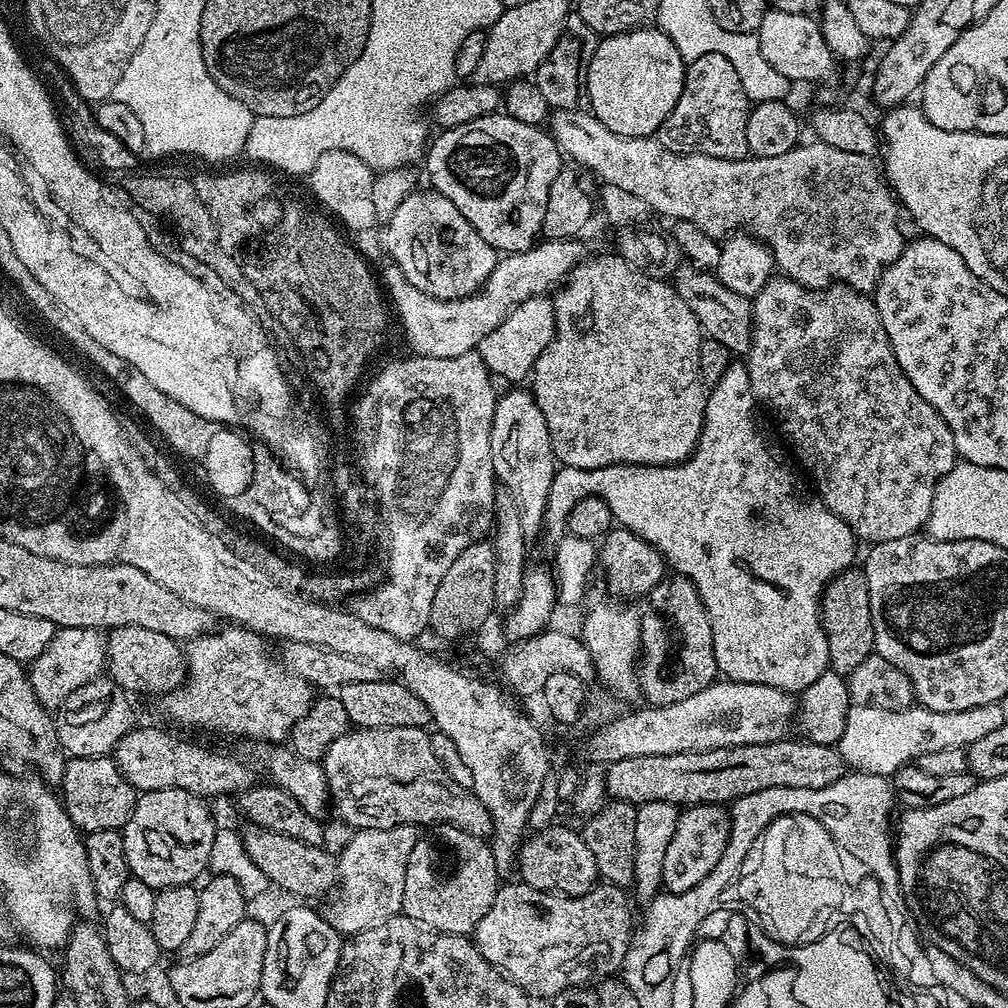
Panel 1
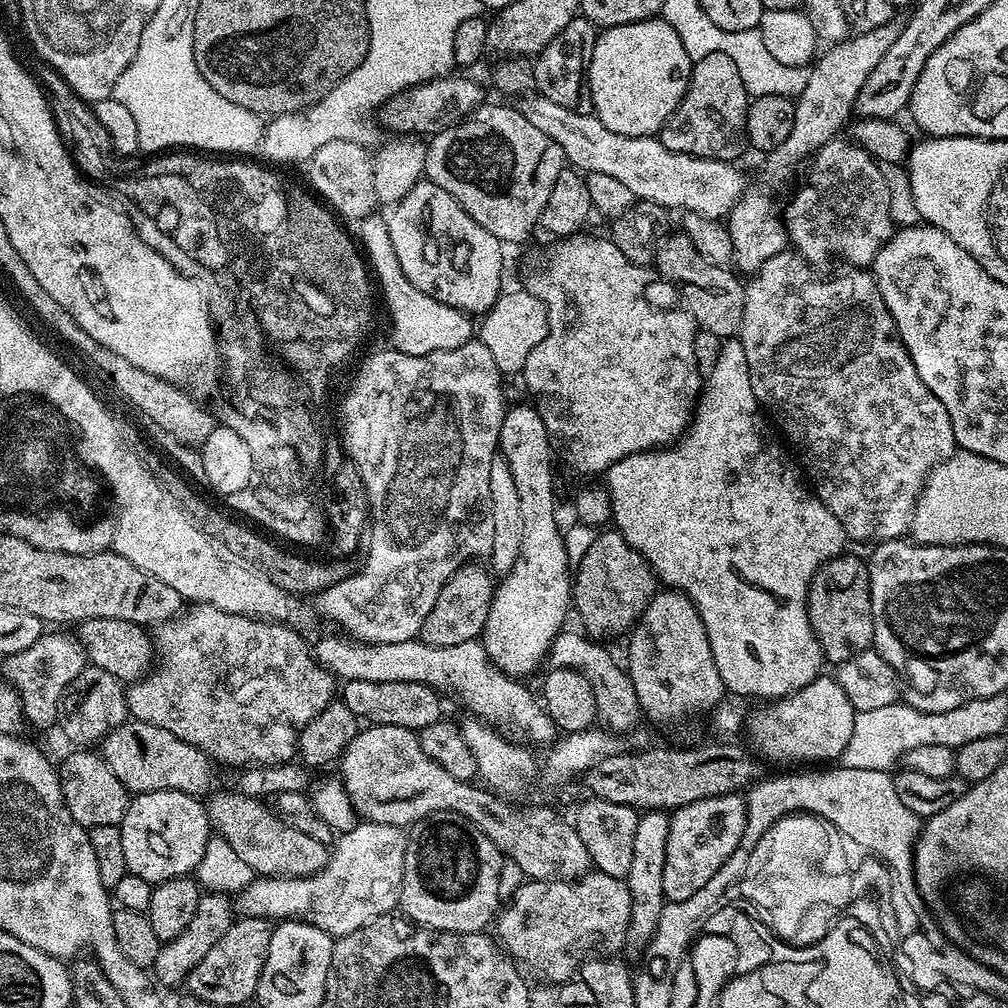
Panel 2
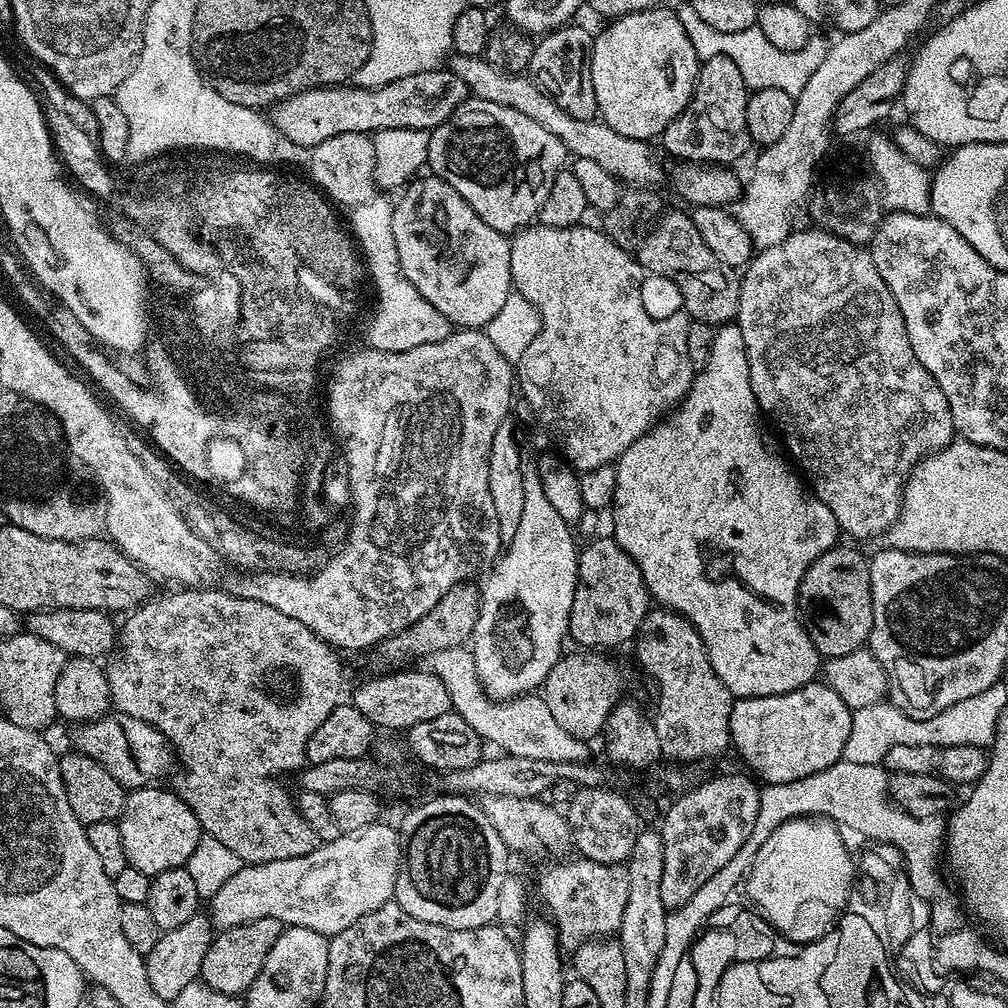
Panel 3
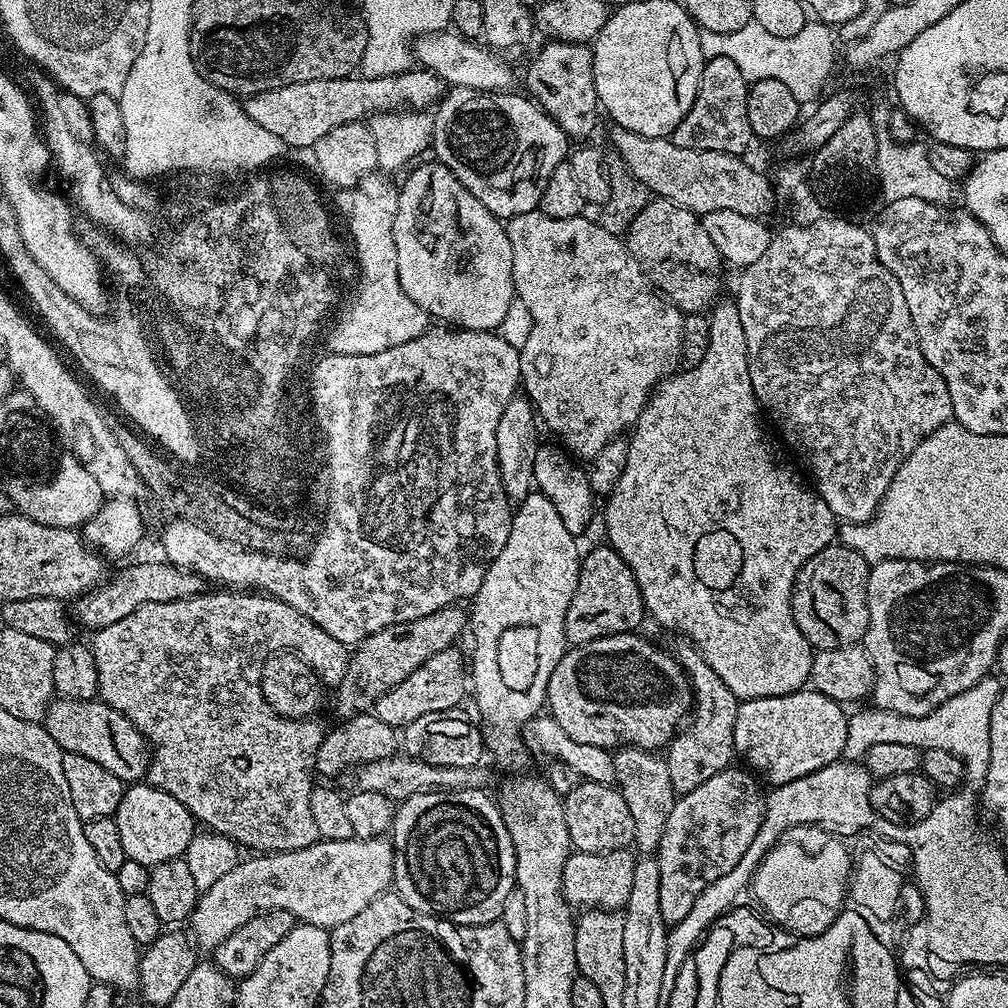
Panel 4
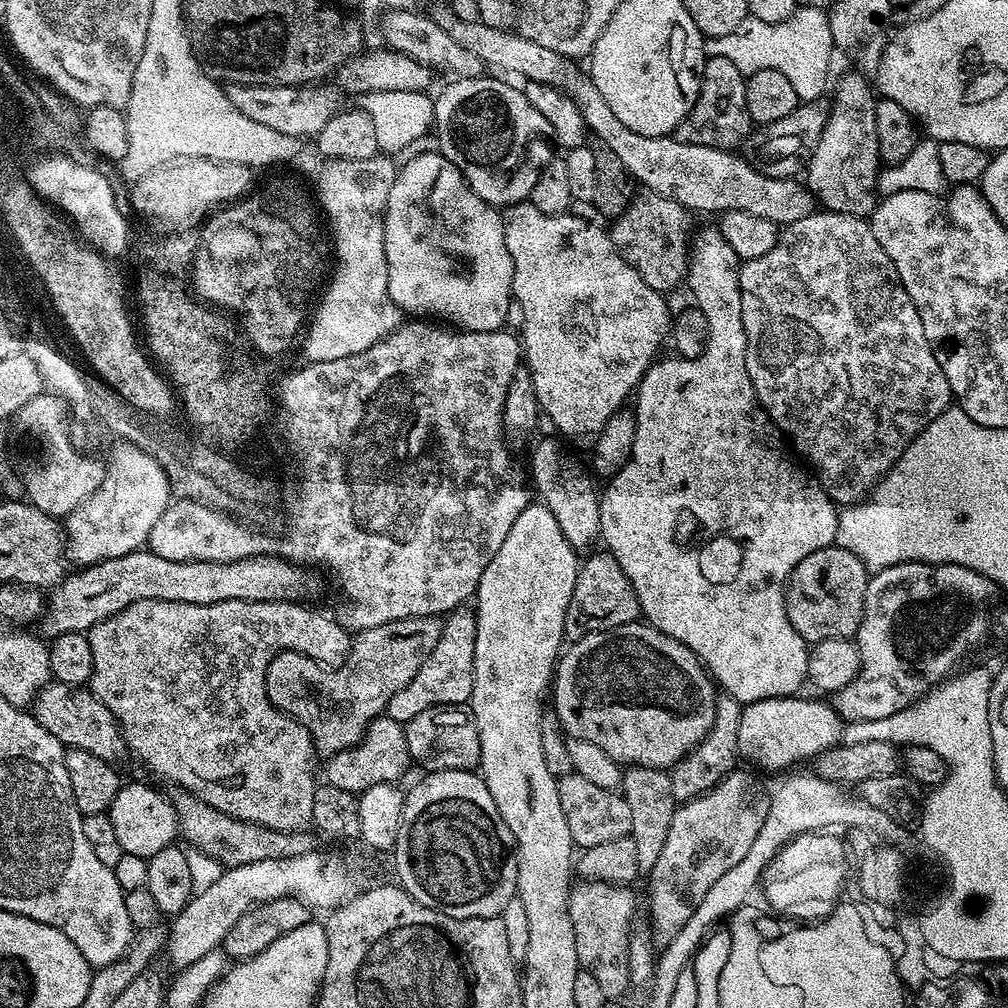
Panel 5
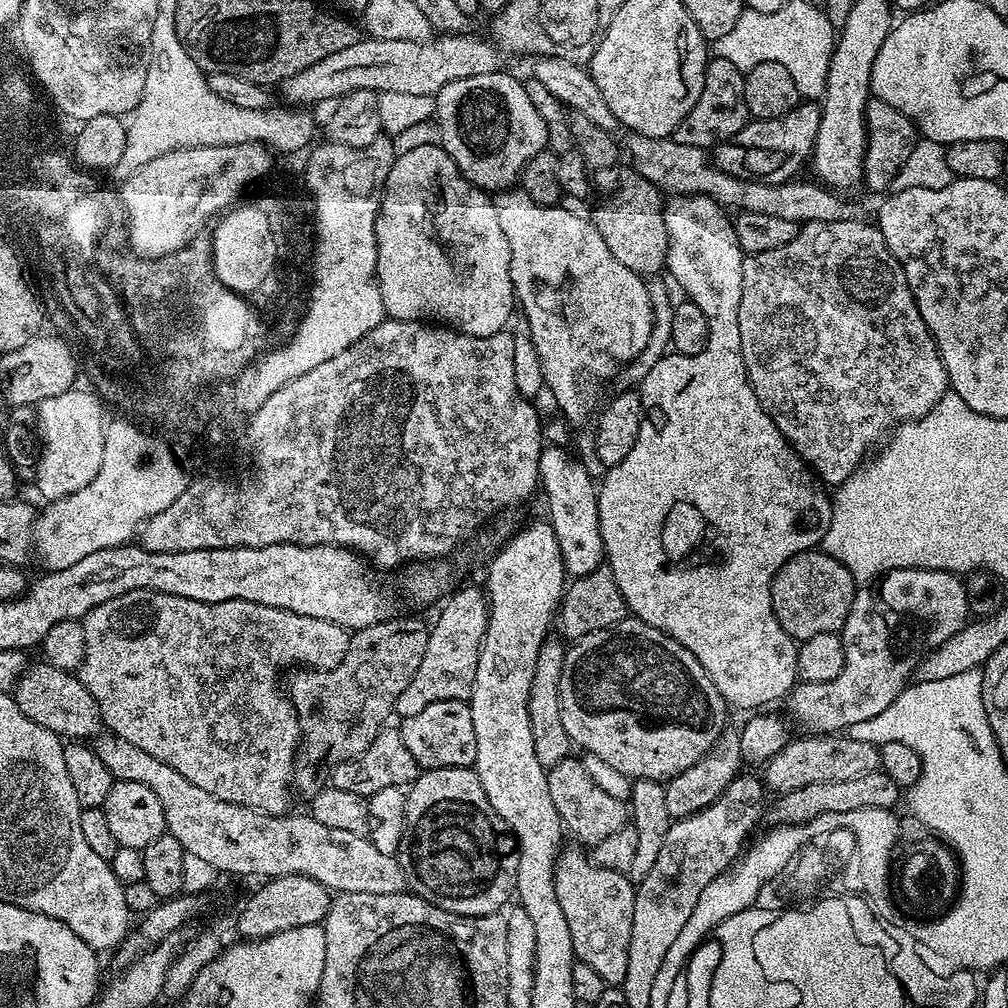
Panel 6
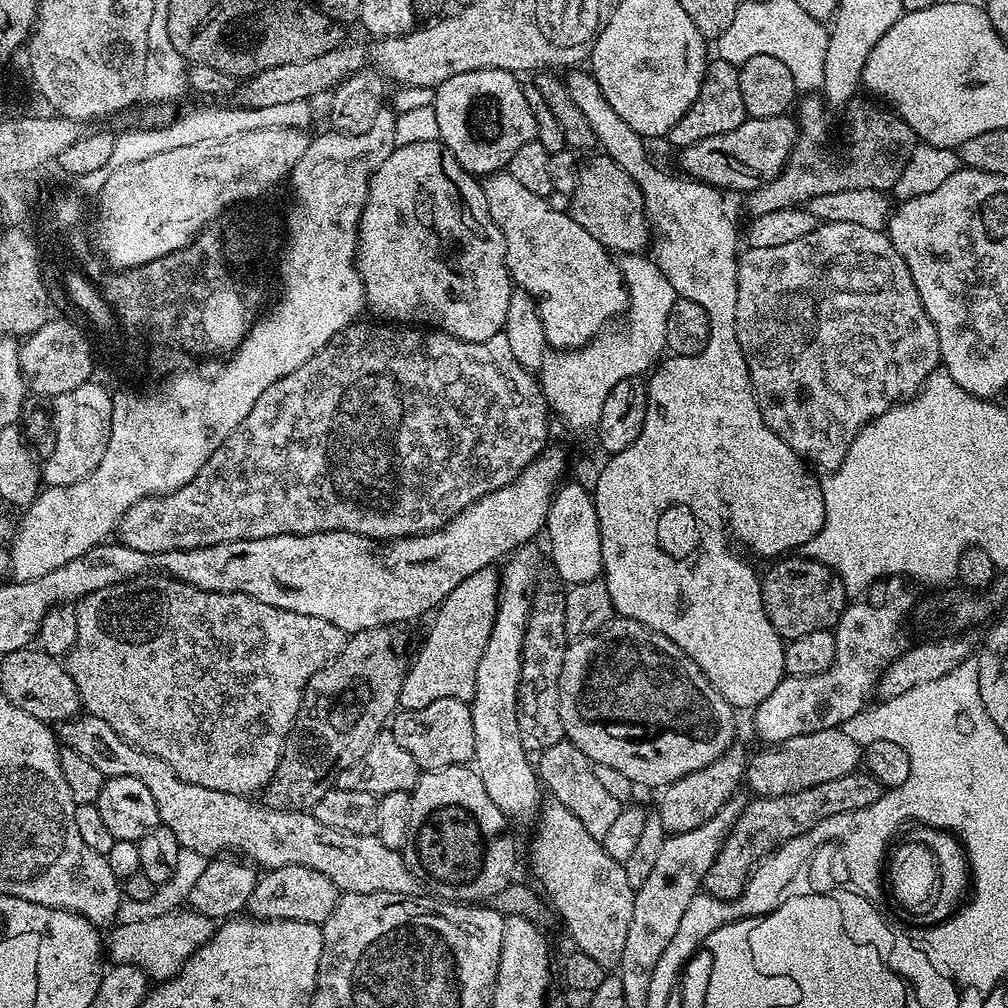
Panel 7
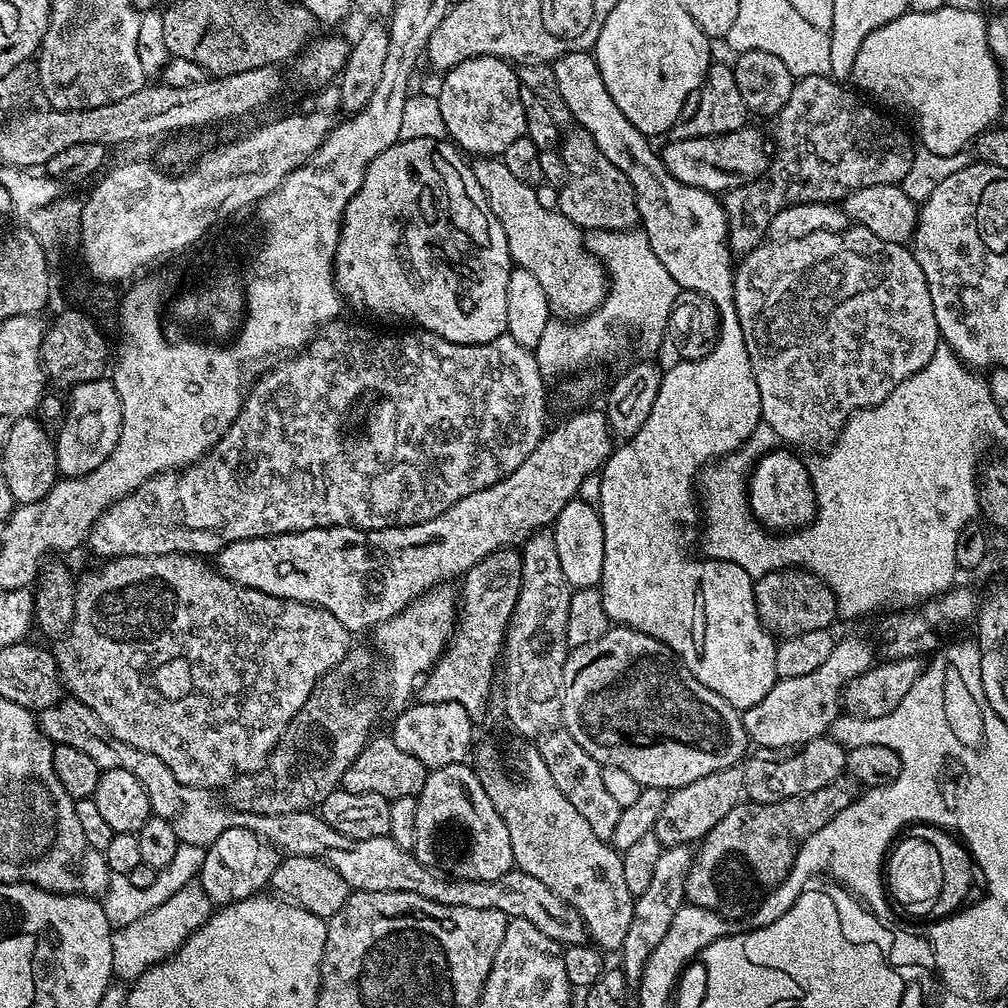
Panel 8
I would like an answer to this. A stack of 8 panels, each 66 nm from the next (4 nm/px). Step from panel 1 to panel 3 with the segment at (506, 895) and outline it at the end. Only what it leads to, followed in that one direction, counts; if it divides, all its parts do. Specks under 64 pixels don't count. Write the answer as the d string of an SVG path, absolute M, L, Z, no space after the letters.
M565 859L560 862L565 864L550 869L540 880L540 900L548 907L547 915L556 926L556 935L564 950L575 950L593 938L608 938L619 933L626 897L630 895L630 878L624 864L575 859Z

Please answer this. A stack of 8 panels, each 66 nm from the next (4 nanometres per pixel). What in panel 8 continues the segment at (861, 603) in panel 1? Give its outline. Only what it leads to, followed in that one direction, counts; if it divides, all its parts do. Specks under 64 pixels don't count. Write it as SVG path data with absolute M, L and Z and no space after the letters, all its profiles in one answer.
M783 568L766 572L754 580L754 602L760 625L774 638L785 640L810 630L831 629L838 620L836 599L822 578L805 568Z

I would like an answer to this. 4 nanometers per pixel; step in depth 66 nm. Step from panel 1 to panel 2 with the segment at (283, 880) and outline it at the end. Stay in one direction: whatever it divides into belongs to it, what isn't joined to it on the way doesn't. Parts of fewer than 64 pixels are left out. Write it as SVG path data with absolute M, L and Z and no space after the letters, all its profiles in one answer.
M236 790L218 792L206 804L211 827L222 838L226 838L226 842L230 842L238 858L250 866L253 874L312 876L326 866L330 855L329 845L318 842L318 838L310 838L310 834L302 834L302 830L294 830L294 826L277 816L269 805L267 808L263 799L242 796Z

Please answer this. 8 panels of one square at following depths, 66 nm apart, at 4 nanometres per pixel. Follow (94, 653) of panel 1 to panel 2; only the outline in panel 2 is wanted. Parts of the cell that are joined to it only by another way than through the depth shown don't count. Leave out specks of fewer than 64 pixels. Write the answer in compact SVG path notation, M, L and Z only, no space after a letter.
M49 631L40 636L38 642L34 642L34 646L18 650L18 654L10 654L2 660L3 679L20 695L25 721L36 728L48 728L51 724L53 727L59 721L62 694L66 686L70 686L70 682L74 682L74 678L78 678L78 674L82 674L86 667L84 647L80 645L79 640L75 635L63 636L60 632L63 631Z

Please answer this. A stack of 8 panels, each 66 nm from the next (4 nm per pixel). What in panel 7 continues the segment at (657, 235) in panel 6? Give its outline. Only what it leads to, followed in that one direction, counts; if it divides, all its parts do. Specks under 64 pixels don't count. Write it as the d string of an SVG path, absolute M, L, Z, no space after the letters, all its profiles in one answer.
M592 154L587 158L588 161L580 164L578 182L570 197L570 214L574 222L578 222L586 234L598 238L600 245L613 254L643 253L650 244L650 229L638 182L634 182L634 178L609 156Z

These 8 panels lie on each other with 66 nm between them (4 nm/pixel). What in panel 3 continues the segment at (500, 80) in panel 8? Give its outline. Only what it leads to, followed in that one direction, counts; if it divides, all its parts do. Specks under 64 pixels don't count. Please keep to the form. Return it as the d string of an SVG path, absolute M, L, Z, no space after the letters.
M469 98L462 101L458 108L430 133L426 164L431 175L454 186L454 190L458 190L458 194L466 198L474 214L478 214L478 218L482 218L486 226L494 226L494 230L505 234L527 228L539 217L542 202L546 202L546 194L550 194L550 186L554 186L554 178L565 167L570 156L559 138L550 134L550 130L538 126L534 118L526 118L522 110L498 106L498 102L489 100Z

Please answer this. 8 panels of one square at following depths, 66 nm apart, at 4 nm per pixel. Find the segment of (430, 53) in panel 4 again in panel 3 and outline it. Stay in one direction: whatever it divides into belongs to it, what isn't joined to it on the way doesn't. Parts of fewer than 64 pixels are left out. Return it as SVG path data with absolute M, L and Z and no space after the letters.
M453 55L450 63L451 72L462 79L469 93L475 99L498 102L498 106L510 106L514 110L522 110L526 118L534 118L538 126L550 130L566 146L566 150L575 158L591 158L598 166L610 170L616 179L628 186L656 186L660 180L660 168L656 165L656 156L652 153L653 145L643 140L628 138L618 134L618 130L610 130L599 119L582 120L570 118L566 110L562 110L547 94L539 88L527 75L506 72L481 56Z

